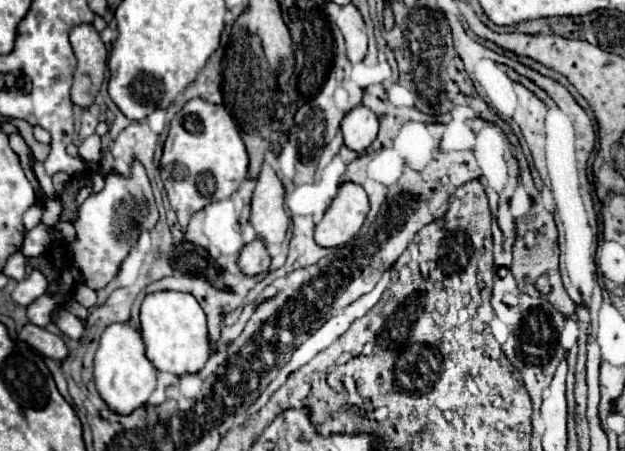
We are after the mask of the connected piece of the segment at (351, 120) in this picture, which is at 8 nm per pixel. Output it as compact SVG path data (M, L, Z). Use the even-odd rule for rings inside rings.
M364 105L350 109L342 119L344 145L354 151L364 151L372 145L378 133L378 117Z

